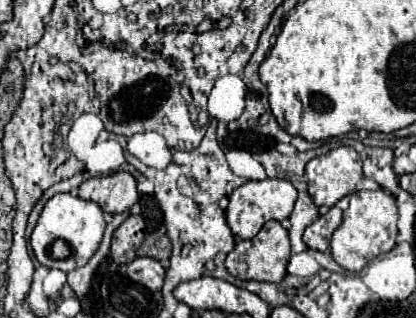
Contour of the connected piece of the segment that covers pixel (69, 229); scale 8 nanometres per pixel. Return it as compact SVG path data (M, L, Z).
M58 193L44 205L40 219L32 231L30 245L40 265L68 273L76 267L86 265L88 259L96 253L104 235L104 227L106 227L104 213L96 203L84 201L70 193Z

